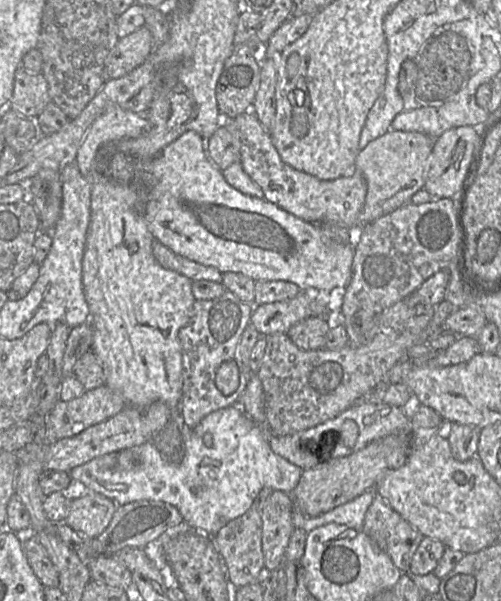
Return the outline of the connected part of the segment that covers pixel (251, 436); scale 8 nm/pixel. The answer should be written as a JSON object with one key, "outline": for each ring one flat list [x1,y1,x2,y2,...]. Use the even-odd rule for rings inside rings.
{"outline":[[233,405,208,414,194,428,187,427,182,419,180,460,167,460,152,442,146,442,130,448,136,460,131,469,117,468,118,453,113,452,76,466,69,474,72,479,84,483,90,491,102,494,118,506,139,500,160,500,171,504,180,511,191,530,214,536,228,522,245,514,263,488,292,494,297,486,303,470,272,451,268,434,268,428,254,422,239,405]]}

